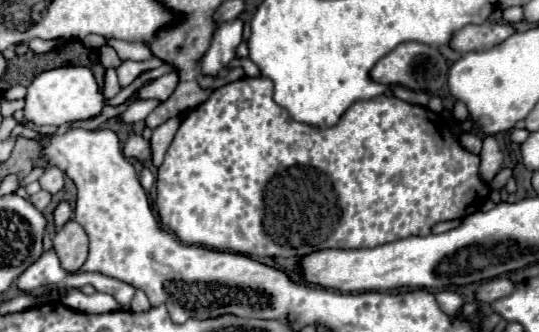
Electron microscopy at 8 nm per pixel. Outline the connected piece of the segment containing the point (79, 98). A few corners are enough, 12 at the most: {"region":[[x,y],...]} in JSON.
{"region":[[61,66],[27,86],[23,114],[61,126],[103,110],[89,68]]}

